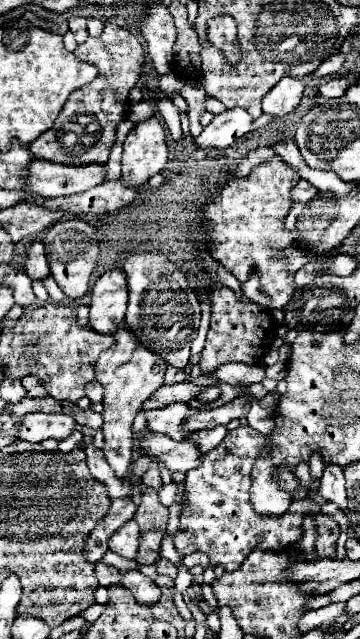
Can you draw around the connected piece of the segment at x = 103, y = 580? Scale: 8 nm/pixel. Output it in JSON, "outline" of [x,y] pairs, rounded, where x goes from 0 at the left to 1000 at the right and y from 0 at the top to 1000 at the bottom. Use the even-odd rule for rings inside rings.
{"outline":[[[283,876],[267,879],[267,905],[272,905],[272,914],[289,917],[289,920],[306,920],[317,914],[328,914],[333,908],[333,895],[311,886],[294,886]]]}

